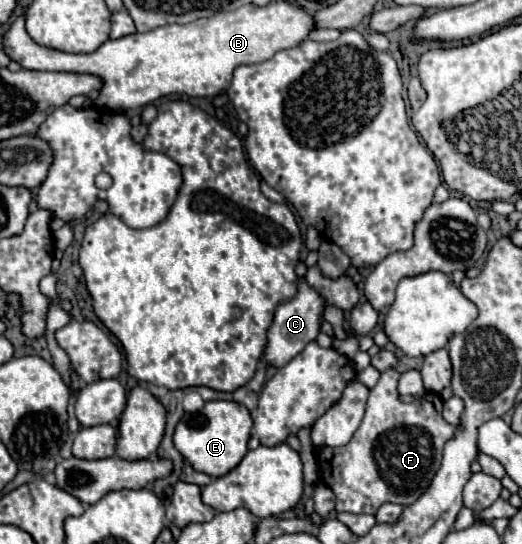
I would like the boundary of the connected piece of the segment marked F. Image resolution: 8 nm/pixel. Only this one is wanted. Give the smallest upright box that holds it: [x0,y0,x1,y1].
[315,369,457,515]

